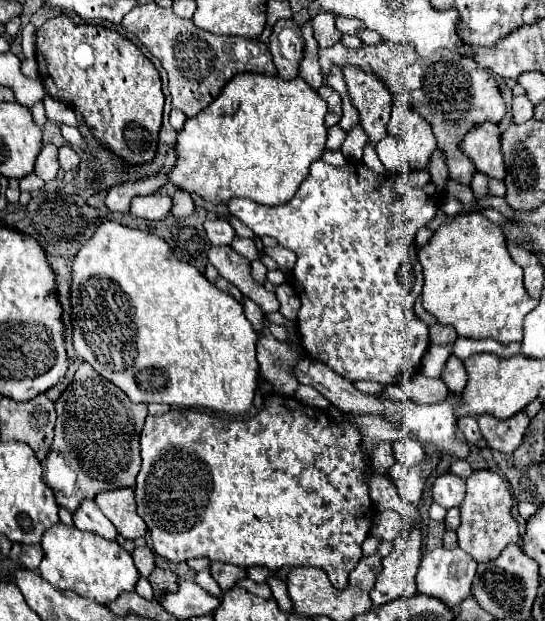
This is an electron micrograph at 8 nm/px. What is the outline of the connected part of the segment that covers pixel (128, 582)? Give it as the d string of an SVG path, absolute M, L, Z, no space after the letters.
M57 524L49 528L49 532L45 532L41 546L45 556L39 566L39 574L55 588L73 590L99 604L117 600L125 592L135 592L139 572L133 564L131 554L125 552L117 542L101 540L101 536L89 536L89 532Z

